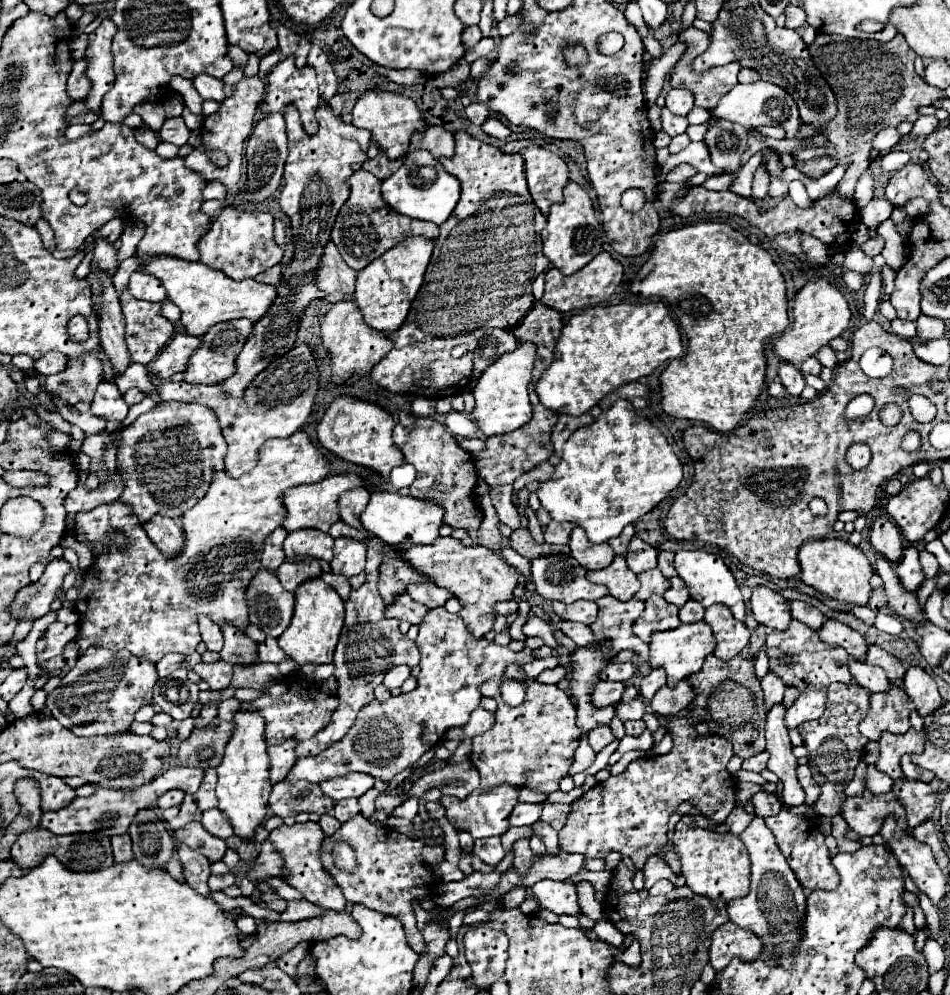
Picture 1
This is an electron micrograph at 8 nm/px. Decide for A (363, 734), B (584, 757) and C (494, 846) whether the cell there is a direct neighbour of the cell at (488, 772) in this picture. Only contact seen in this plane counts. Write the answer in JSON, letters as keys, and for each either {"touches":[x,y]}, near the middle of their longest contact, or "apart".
{"A":{"touches":[499,676]},"B":{"touches":[574,753]},"C":"apart"}

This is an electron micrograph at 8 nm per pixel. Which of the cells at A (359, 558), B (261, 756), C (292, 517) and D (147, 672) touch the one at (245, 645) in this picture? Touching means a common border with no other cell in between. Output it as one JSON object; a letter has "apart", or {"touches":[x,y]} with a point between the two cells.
{"A":"apart","B":"apart","C":"apart","D":"apart"}

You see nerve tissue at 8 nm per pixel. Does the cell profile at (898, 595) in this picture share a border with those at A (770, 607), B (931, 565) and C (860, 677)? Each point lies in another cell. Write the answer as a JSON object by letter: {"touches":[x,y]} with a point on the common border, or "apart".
{"A":"apart","B":"apart","C":"apart"}

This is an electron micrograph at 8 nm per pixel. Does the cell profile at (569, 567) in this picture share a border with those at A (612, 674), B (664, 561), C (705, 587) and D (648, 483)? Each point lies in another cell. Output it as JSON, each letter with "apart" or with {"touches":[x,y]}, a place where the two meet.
{"A":"apart","B":"apart","C":"apart","D":"apart"}

